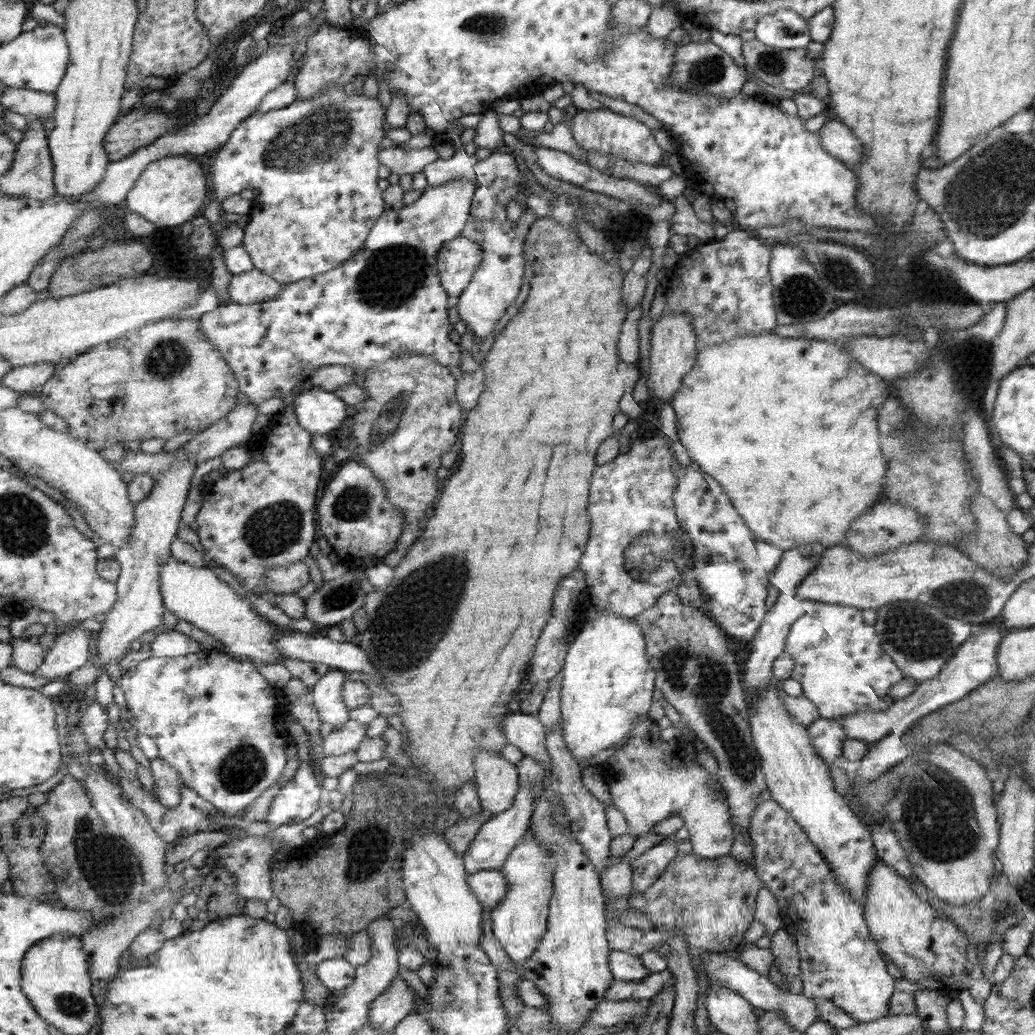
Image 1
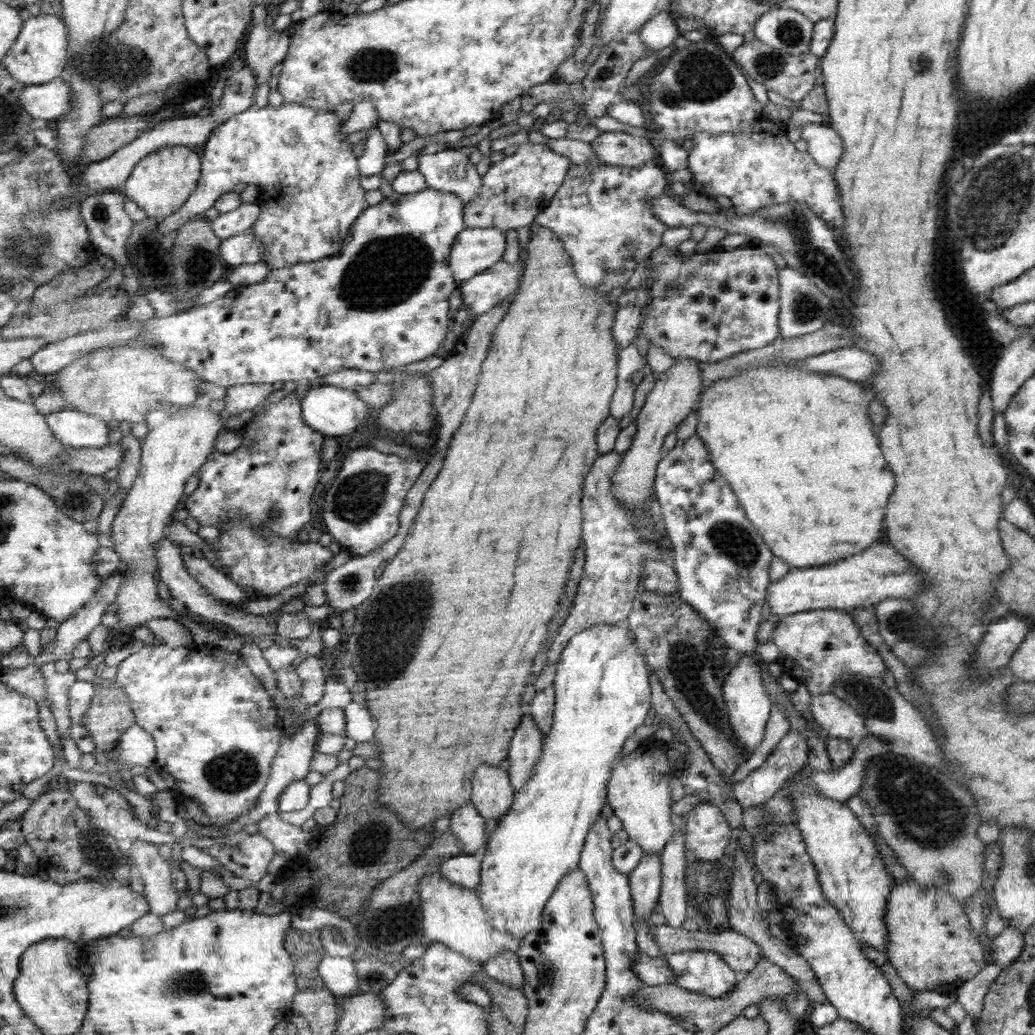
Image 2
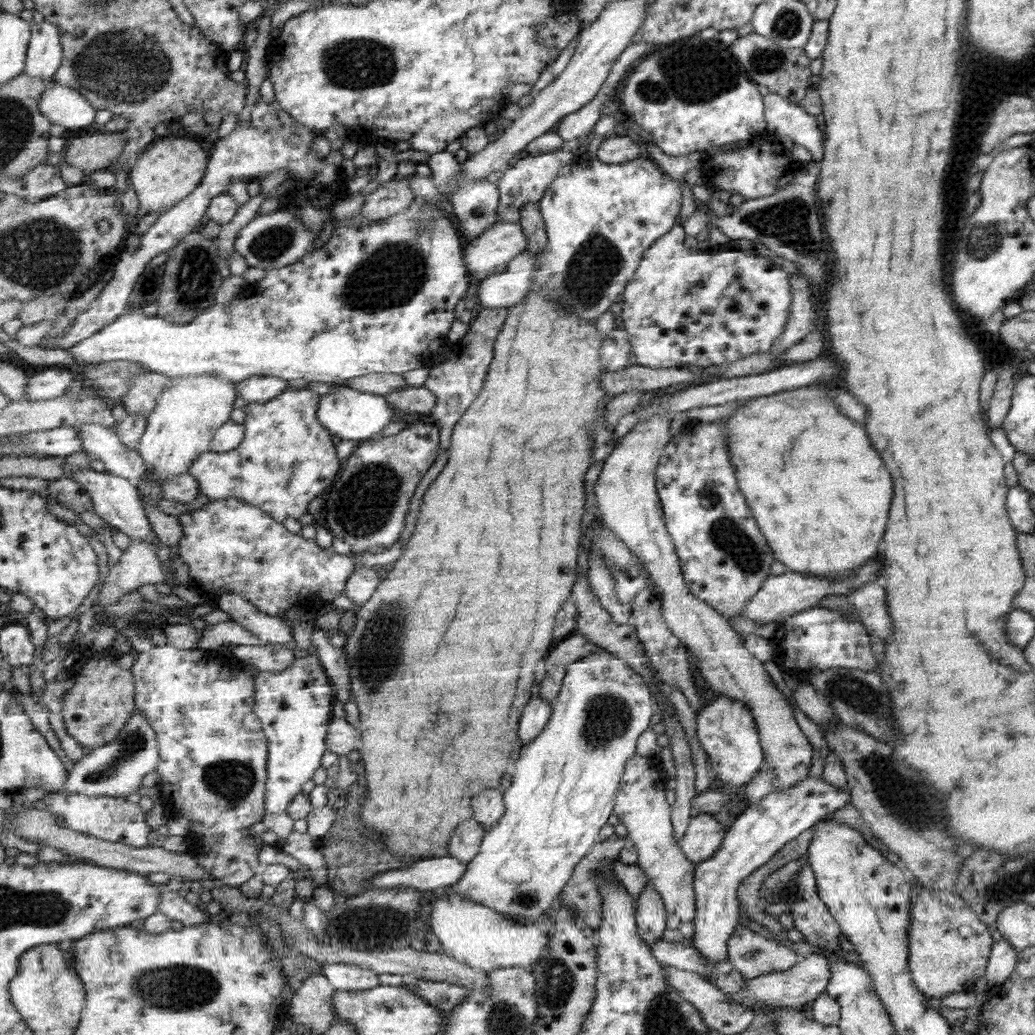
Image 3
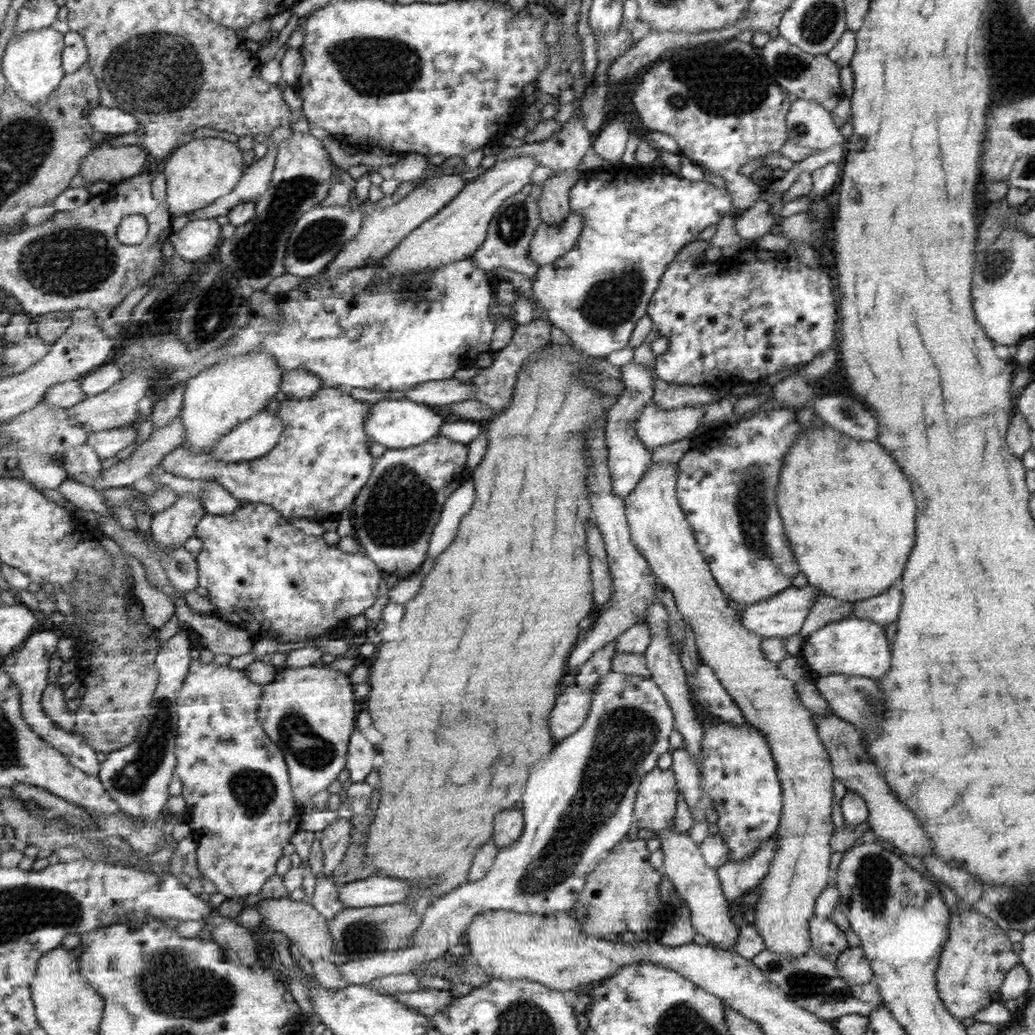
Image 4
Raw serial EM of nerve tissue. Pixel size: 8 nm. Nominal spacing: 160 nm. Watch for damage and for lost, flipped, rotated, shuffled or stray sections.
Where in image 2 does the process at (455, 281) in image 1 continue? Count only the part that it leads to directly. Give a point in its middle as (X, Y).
(477, 249)

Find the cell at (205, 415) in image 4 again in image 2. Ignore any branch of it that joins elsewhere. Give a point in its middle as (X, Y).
(173, 454)

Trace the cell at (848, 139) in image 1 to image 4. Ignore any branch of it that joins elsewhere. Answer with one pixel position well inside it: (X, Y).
(809, 124)

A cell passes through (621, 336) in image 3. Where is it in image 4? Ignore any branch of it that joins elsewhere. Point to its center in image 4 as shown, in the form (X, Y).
(627, 459)

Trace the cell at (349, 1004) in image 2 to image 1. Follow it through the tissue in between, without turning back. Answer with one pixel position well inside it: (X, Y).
(389, 1010)

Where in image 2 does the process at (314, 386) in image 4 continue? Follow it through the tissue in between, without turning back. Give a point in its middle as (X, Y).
(242, 400)

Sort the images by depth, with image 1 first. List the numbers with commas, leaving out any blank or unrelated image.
1, 2, 3, 4

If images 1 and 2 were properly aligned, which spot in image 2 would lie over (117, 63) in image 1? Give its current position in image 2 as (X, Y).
(111, 55)

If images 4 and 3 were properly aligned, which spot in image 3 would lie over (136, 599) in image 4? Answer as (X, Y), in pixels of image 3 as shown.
(112, 595)

